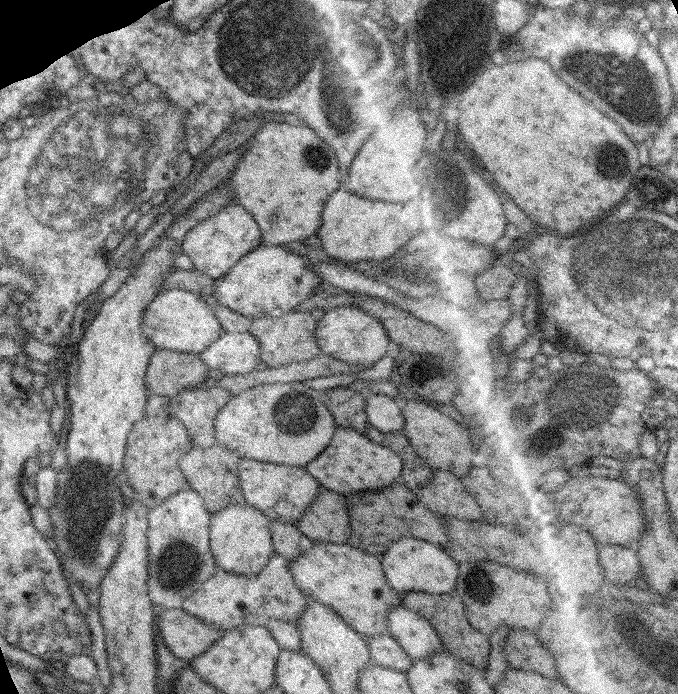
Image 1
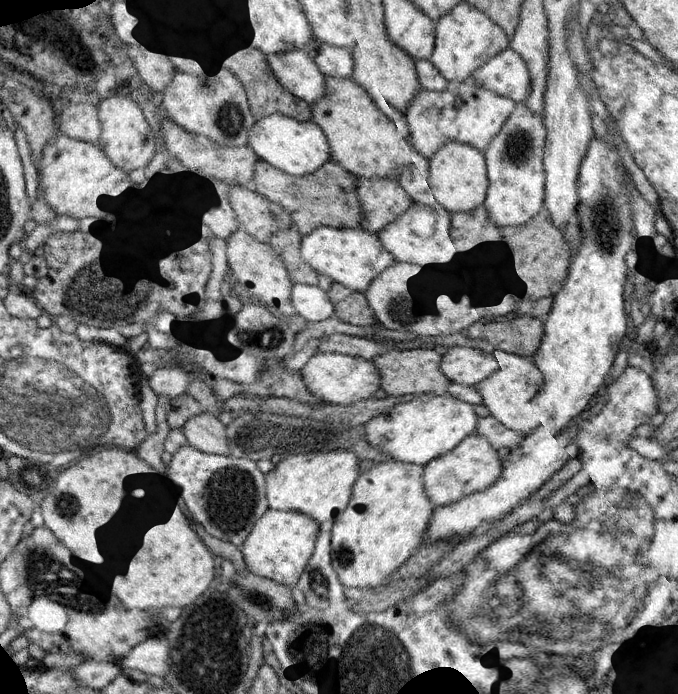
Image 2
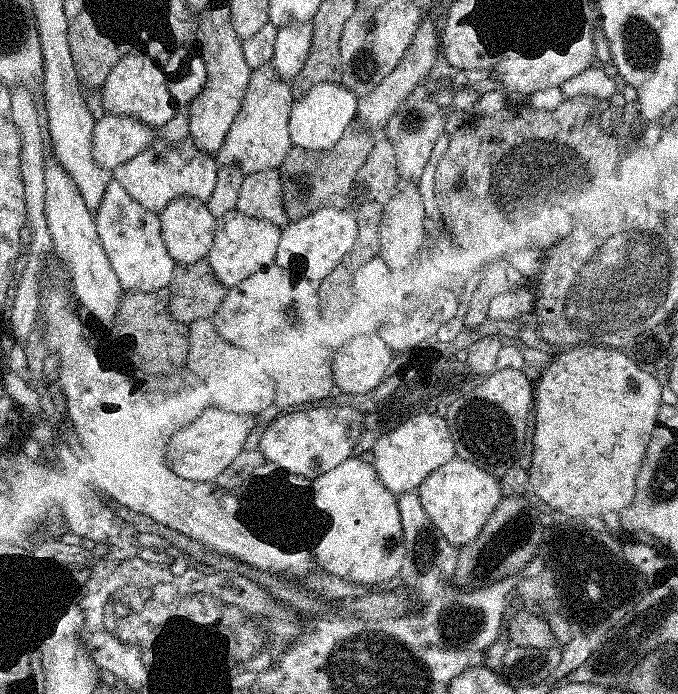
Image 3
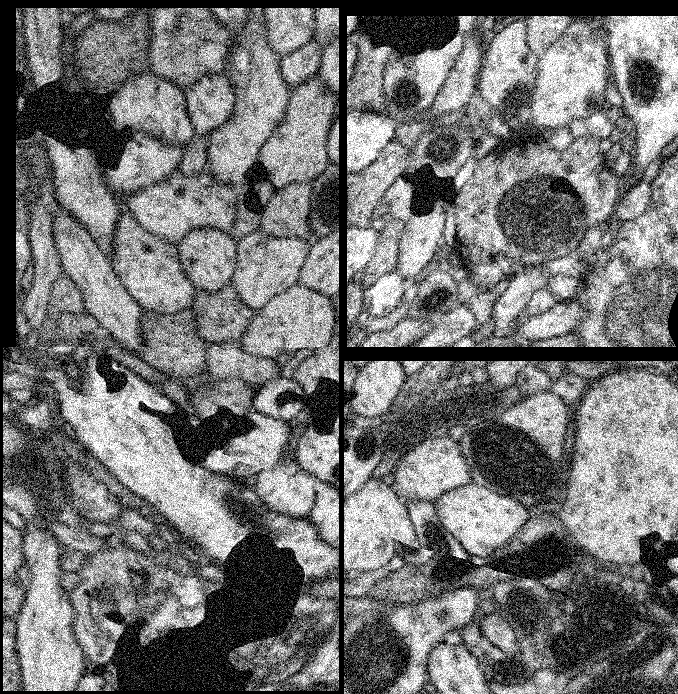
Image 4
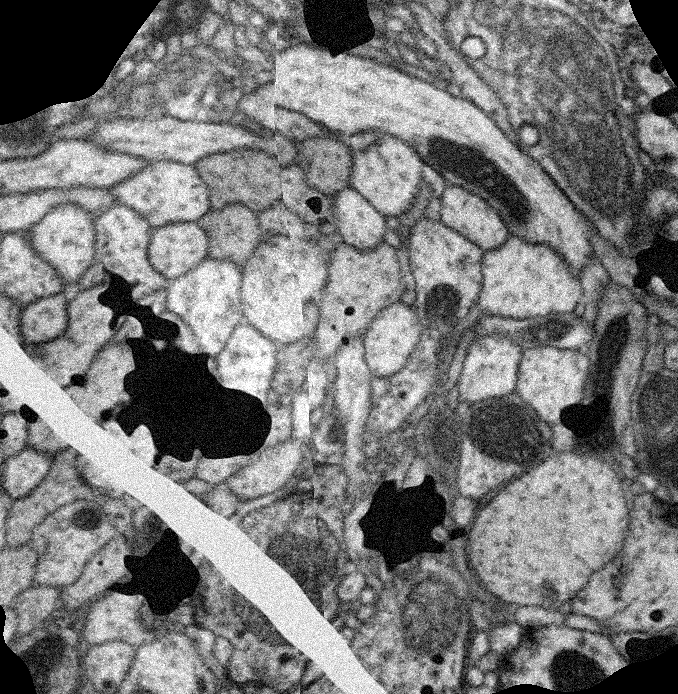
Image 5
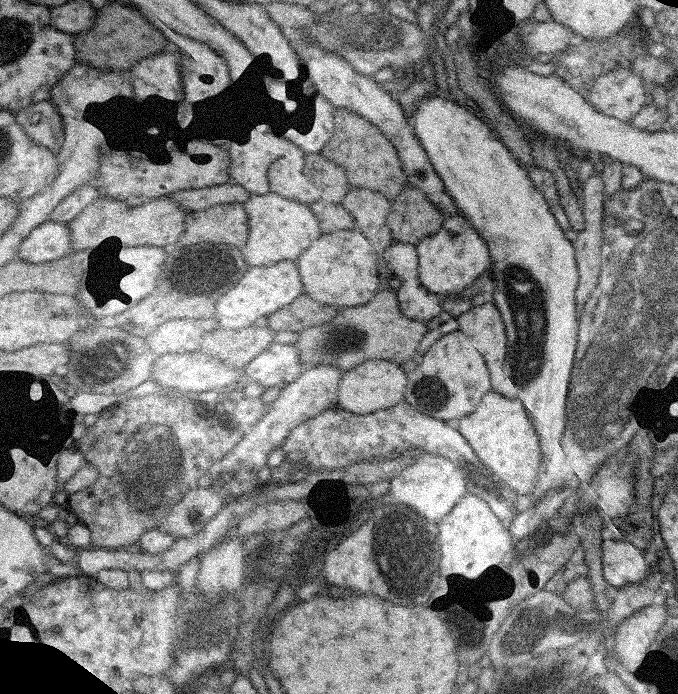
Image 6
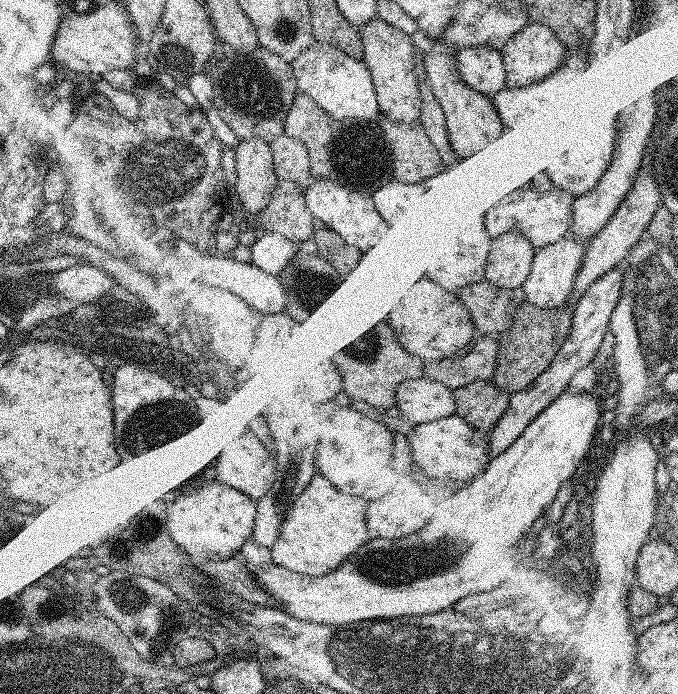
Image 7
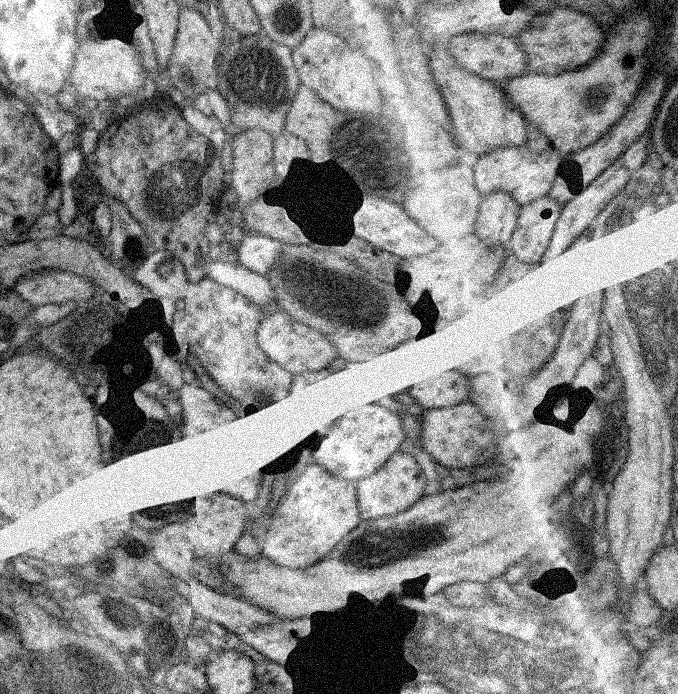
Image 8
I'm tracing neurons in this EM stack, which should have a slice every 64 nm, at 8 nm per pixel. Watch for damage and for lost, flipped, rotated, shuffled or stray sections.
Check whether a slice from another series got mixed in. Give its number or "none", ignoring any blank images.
none

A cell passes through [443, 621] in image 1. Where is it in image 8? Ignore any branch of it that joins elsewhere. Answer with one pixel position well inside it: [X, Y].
[327, 11]

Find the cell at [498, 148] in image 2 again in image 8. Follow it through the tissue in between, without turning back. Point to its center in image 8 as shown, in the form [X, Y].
[535, 227]

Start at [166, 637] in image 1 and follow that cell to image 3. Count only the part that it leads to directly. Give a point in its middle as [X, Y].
[114, 139]

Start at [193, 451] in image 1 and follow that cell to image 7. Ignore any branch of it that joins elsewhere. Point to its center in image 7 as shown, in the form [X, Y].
[493, 311]

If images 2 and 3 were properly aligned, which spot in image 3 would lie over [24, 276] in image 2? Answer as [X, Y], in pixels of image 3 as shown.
[628, 124]

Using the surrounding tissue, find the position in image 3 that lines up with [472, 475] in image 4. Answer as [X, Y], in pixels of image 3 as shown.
[458, 449]

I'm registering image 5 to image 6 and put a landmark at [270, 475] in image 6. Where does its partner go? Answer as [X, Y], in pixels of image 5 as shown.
[379, 471]

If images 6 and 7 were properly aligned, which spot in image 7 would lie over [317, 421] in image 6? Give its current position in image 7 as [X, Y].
[237, 310]

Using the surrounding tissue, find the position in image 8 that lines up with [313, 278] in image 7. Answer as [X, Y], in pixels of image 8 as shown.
[328, 282]

